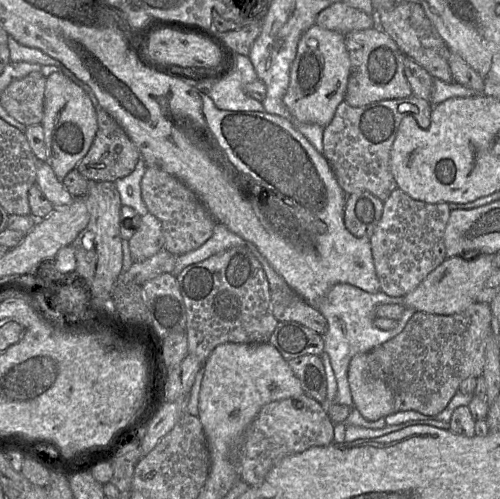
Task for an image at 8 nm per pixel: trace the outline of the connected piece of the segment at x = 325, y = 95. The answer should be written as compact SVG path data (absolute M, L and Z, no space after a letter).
M314 24L301 36L290 67L289 85L283 97L288 111L300 122L327 126L344 100L350 75L345 36Z

